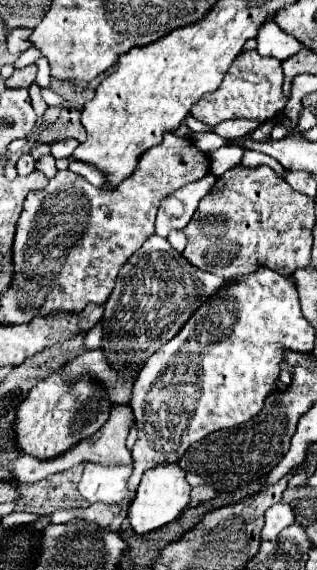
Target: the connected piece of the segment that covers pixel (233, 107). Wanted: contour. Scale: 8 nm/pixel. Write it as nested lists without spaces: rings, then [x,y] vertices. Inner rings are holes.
[[[245,50],[233,60],[221,86],[211,94],[201,96],[201,100],[193,104],[191,116],[207,126],[217,126],[219,122],[229,118],[249,118],[249,120],[267,122],[283,114],[285,106],[287,106],[287,98],[283,94],[281,62],[273,58],[263,58],[259,56],[257,50]]]

